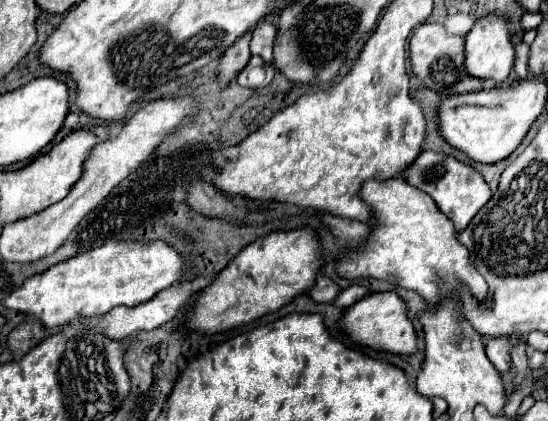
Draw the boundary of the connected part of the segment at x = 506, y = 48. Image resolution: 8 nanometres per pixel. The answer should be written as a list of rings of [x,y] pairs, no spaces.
[[[486,16],[480,18],[464,42],[464,68],[468,76],[480,78],[480,80],[494,80],[498,86],[508,80],[514,64],[514,46],[508,32],[508,20],[500,16]]]

